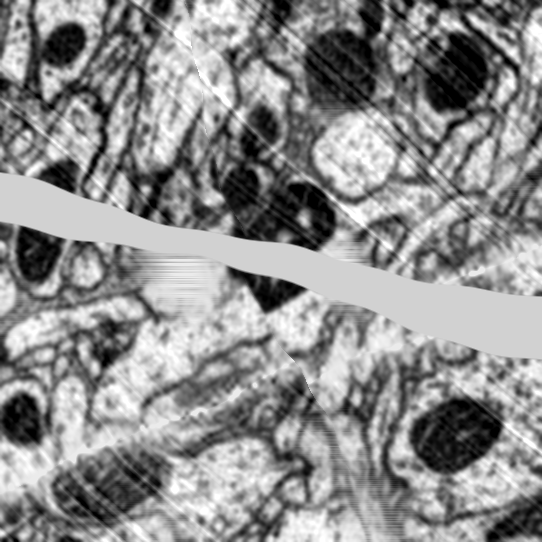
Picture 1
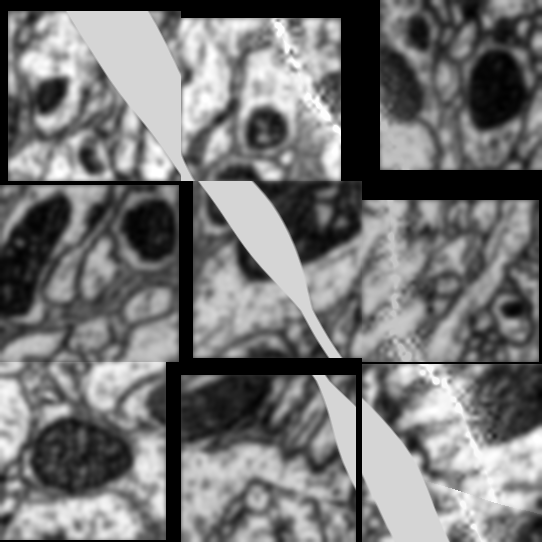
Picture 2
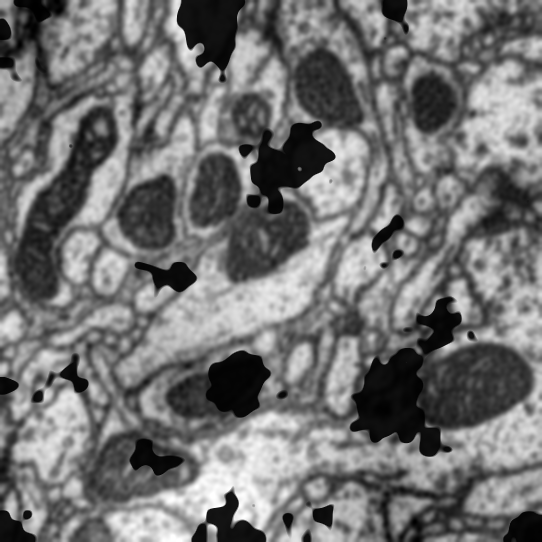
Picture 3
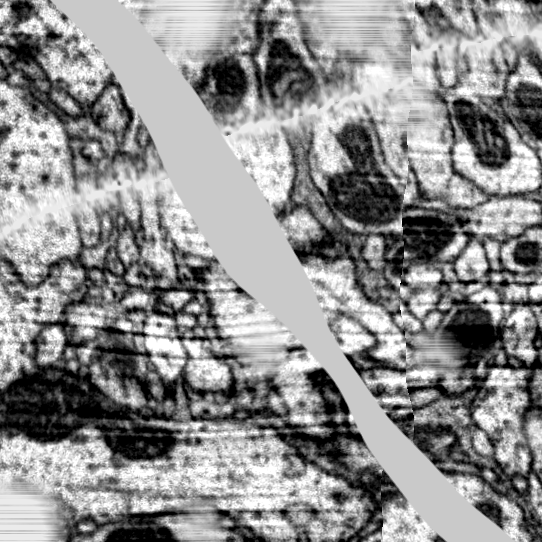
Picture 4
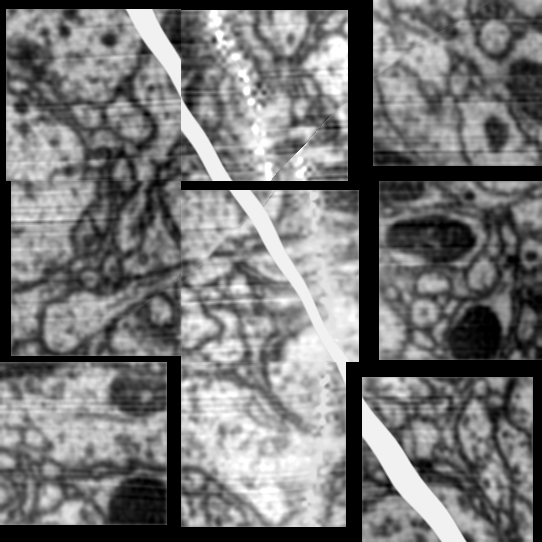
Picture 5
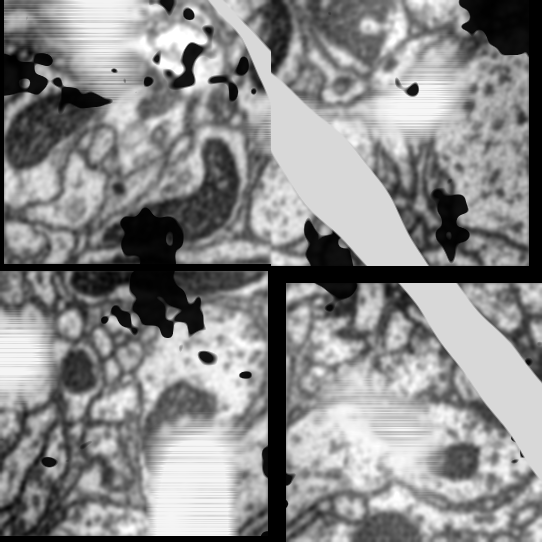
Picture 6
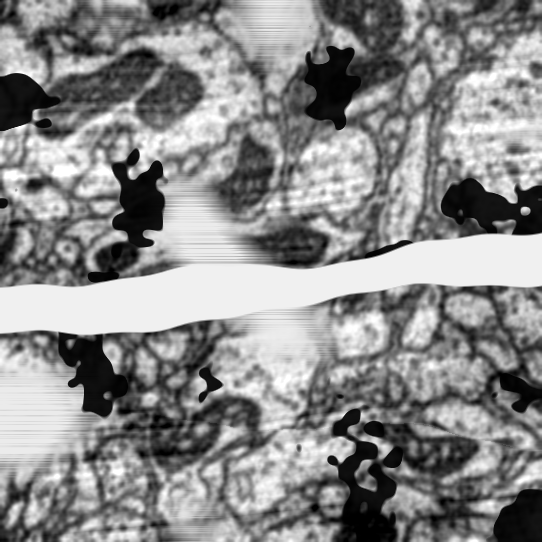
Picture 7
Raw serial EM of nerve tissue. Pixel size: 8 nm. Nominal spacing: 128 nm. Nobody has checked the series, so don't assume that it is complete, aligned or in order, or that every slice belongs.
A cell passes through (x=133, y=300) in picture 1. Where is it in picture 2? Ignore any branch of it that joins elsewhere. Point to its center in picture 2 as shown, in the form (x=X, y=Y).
(x=41, y=345)

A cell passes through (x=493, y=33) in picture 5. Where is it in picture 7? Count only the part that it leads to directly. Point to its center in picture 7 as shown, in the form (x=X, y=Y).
(x=103, y=40)

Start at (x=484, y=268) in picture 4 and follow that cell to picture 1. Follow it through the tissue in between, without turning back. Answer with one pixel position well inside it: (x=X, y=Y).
(x=120, y=194)

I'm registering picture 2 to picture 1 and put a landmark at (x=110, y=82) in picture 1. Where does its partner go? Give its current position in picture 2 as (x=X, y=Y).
(x=103, y=135)

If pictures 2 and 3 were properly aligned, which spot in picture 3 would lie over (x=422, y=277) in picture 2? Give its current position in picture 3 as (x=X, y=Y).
(x=387, y=249)

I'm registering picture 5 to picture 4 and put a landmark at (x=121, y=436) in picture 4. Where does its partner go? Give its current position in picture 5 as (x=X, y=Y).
(x=126, y=393)

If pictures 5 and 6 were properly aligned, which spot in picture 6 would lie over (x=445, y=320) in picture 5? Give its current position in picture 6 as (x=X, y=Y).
(x=107, y=354)

